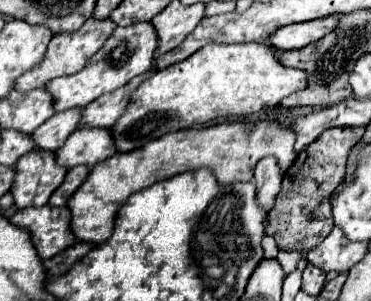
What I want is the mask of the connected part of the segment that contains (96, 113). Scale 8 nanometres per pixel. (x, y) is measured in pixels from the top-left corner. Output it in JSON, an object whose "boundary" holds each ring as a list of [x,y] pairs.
{"boundary":[[[152,70],[148,74],[142,74],[142,78],[134,78],[132,82],[128,82],[126,86],[110,92],[110,94],[102,94],[98,100],[90,102],[80,116],[80,128],[104,128],[114,124],[114,118],[118,118],[118,114],[122,114],[122,110],[126,110],[126,102],[130,98],[130,94],[136,90],[136,86],[150,78]]]}

